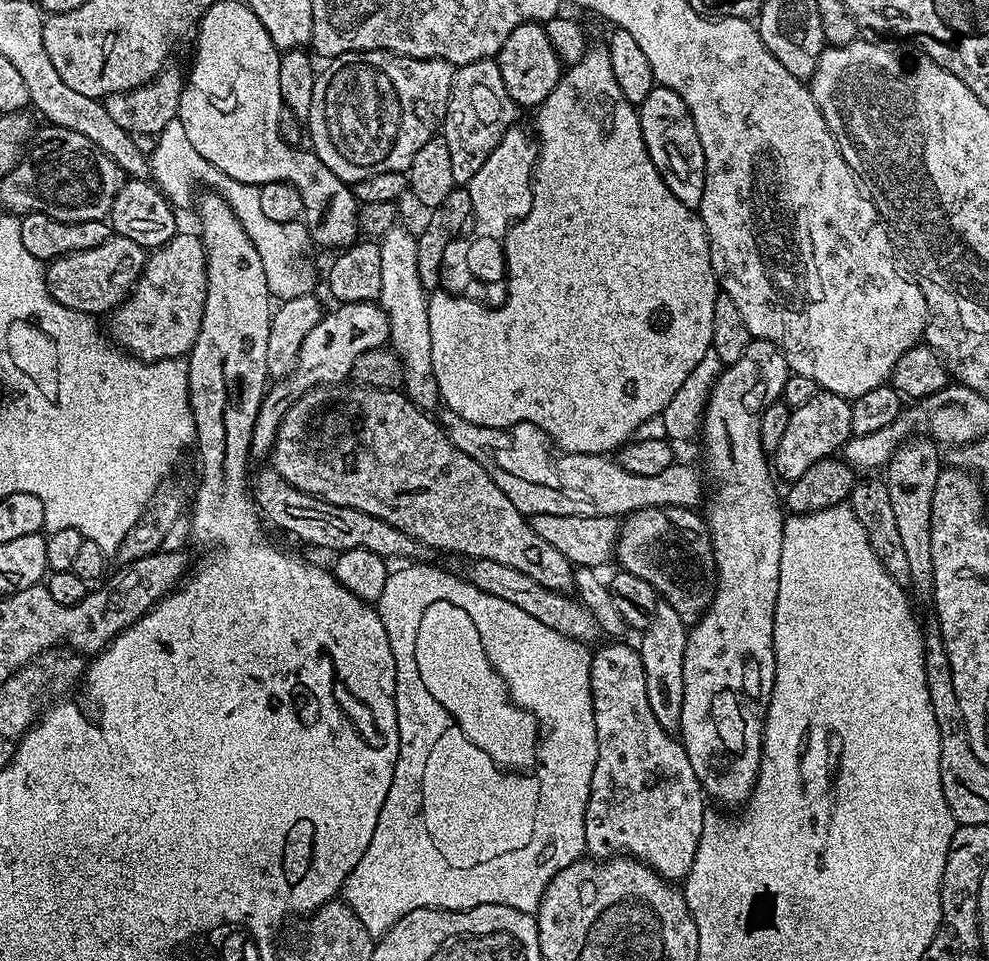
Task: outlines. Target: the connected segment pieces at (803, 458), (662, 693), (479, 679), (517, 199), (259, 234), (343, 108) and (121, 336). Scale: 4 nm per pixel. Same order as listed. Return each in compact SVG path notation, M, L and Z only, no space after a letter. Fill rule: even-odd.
M817 390L810 402L802 402L802 406L793 408L782 442L778 442L778 450L770 456L775 475L781 481L784 479L784 482L791 482L802 478L802 474L806 474L806 470L810 470L814 462L836 456L843 449L844 443L853 437L850 426L851 409L849 401L823 390Z
M660 602L654 610L654 618L650 618L650 626L643 629L644 636L638 643L638 651L642 658L642 670L646 670L646 698L650 698L650 710L654 710L654 718L662 730L679 733L682 722L682 662L686 654L686 638L688 628L678 618L674 606Z
M416 564L413 568L389 571L378 611L382 626L386 626L386 638L390 638L390 650L396 667L396 717L398 718L398 758L394 766L394 778L390 782L390 794L382 802L382 814L378 814L378 826L374 826L374 838L366 846L366 854L350 870L344 880L342 900L358 914L358 922L366 926L373 938L385 936L410 910L441 908L447 912L465 912L483 904L501 904L514 910L535 914L542 902L546 886L566 866L585 855L584 815L590 794L590 782L594 762L598 758L598 742L594 726L594 706L590 690L590 666L592 652L587 643L571 640L569 636L542 626L538 618L530 618L514 602L494 598L459 575L451 576L440 568L428 564Z
M515 134L503 136L498 146L494 146L490 158L482 162L478 174L474 174L474 178L470 178L466 186L473 203L473 217L484 216L490 220L504 220L504 216L508 214L510 226L517 220L526 218L526 214L530 214L532 209L532 178L536 174L537 155L538 148L535 143L520 144Z
M180 119L171 120L155 137L154 143L156 145L152 152L150 148L150 179L163 192L169 204L183 210L191 202L196 184L204 183L205 189L222 197L230 210L234 210L238 222L242 224L242 230L246 230L250 242L254 242L254 250L258 250L258 258L262 258L262 270L266 270L268 290L273 297L307 296L313 291L316 272L312 269L311 262L304 259L308 248L310 249L310 241L308 230L300 220L274 222L272 218L266 218L258 203L259 187L238 182L210 166L210 162L206 162L206 158L202 158L202 154L198 154L198 150L190 146L190 138L186 138L186 130L182 130Z
M385 51L347 52L331 57L325 64L314 82L314 98L306 121L306 132L312 135L311 151L349 186L386 170L407 173L414 154L441 131L452 93L453 65L447 60L413 60Z
M177 231L176 236L170 238L170 242L155 249L145 259L144 269L136 280L132 292L111 313L113 332L111 335L115 343L125 352L137 356L139 360L174 360L187 357L198 338L198 330L202 326L207 285L208 254L204 251L204 241L195 231Z

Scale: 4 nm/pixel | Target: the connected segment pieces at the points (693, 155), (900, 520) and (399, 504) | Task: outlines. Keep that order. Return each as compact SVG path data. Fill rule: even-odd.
M654 86L650 94L638 105L642 138L646 142L646 150L666 186L670 186L670 194L678 198L686 207L699 209L706 182L706 162L702 154L702 142L698 138L698 130L694 126L694 118L688 113L686 102L674 94L674 90Z
M924 438L917 440L920 440L917 444L909 443L897 448L890 457L886 465L888 476L886 475L884 485L886 490L890 490L890 507L894 509L898 538L902 541L902 551L906 553L906 566L910 566L911 591L928 598L932 596L934 586L934 554L930 551L930 506L934 502L934 482L938 482L942 463L940 464L941 449L935 443Z
M348 386L311 388L309 392L302 394L286 410L276 431L276 445L271 450L270 460L276 472L282 474L282 478L286 478L286 482L290 482L290 486L308 492L310 495L330 502L334 506L350 506L354 510L362 510L362 514L374 514L374 518L382 518L382 522L390 522L390 526L410 534L420 541L421 545L428 547L429 544L430 547L441 548L444 552L457 552L460 556L465 555L464 557L478 560L497 560L502 562L502 566L511 566L513 570L518 570L522 574L530 574L530 578L534 578L534 582L538 582L550 590L565 594L573 591L573 564L558 550L554 550L554 546L550 546L550 542L543 540L539 534L534 534L531 523L516 509L514 502L510 502L510 498L506 498L506 494L502 494L502 490L498 490L498 486L494 486L494 478L490 478L490 474L486 474L486 470L482 470L482 466L478 466L478 462L474 462L474 458L470 458L470 454L462 454L462 450L458 450L458 446L454 446L450 442L450 438L444 433L439 423L433 417L432 420L428 417L431 415L427 411L420 409L413 400L409 400L400 390L362 388L359 386L344 387Z

